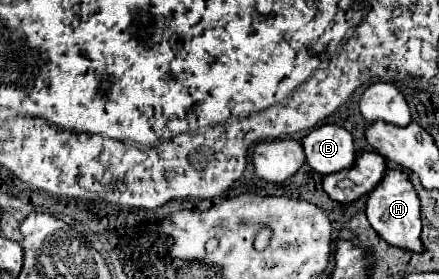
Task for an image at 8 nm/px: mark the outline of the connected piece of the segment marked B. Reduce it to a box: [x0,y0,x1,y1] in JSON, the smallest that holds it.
[301,124,355,174]

